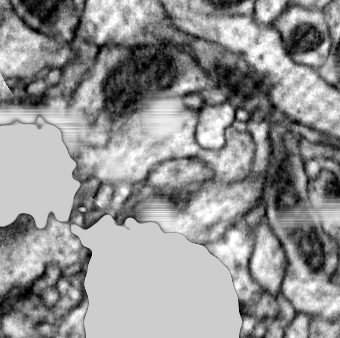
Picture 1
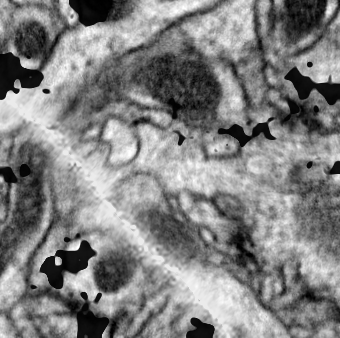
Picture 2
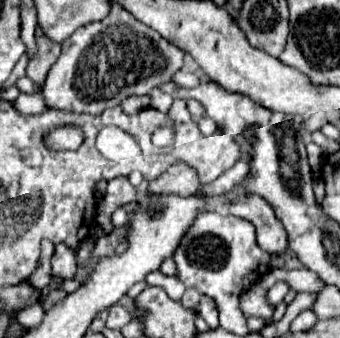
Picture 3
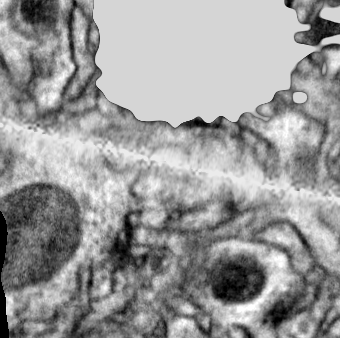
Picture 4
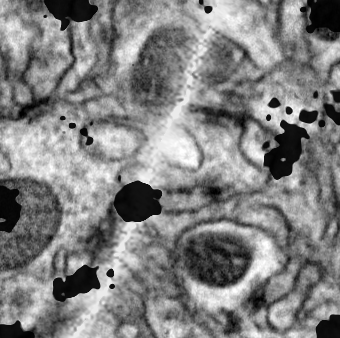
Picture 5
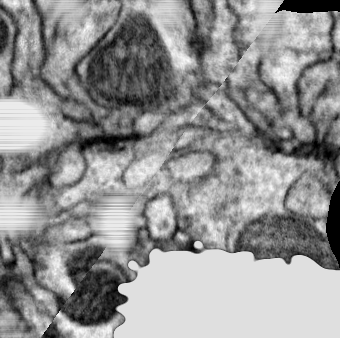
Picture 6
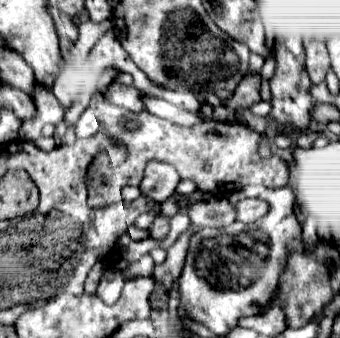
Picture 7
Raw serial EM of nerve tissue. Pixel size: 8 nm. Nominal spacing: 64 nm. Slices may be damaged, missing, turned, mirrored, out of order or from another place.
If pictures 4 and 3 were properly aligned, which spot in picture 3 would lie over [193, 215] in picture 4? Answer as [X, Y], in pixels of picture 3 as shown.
[160, 185]

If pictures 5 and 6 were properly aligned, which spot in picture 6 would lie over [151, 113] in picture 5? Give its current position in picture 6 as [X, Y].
[167, 122]

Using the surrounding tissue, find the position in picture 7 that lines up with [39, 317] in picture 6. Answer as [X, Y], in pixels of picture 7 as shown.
[304, 309]

